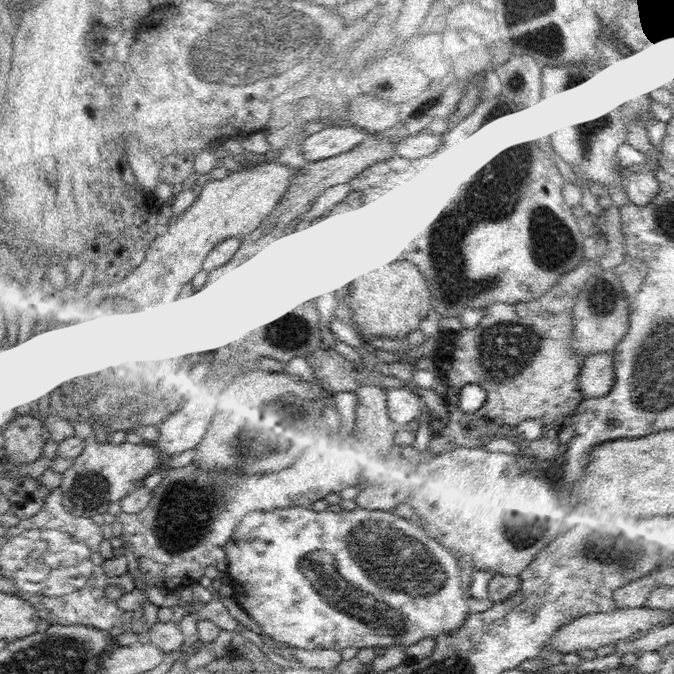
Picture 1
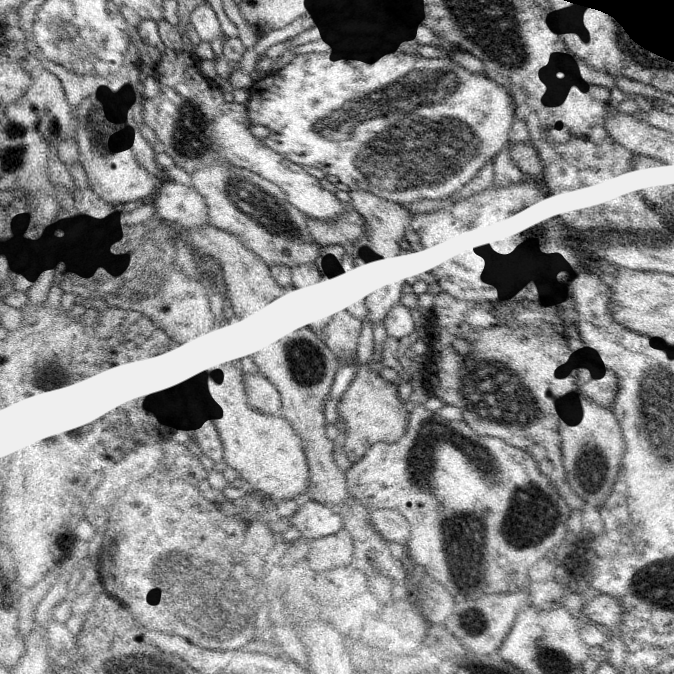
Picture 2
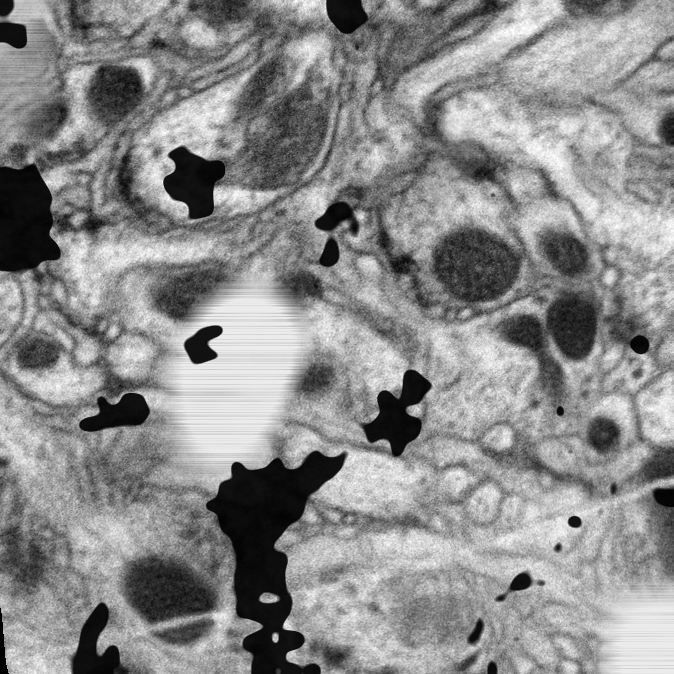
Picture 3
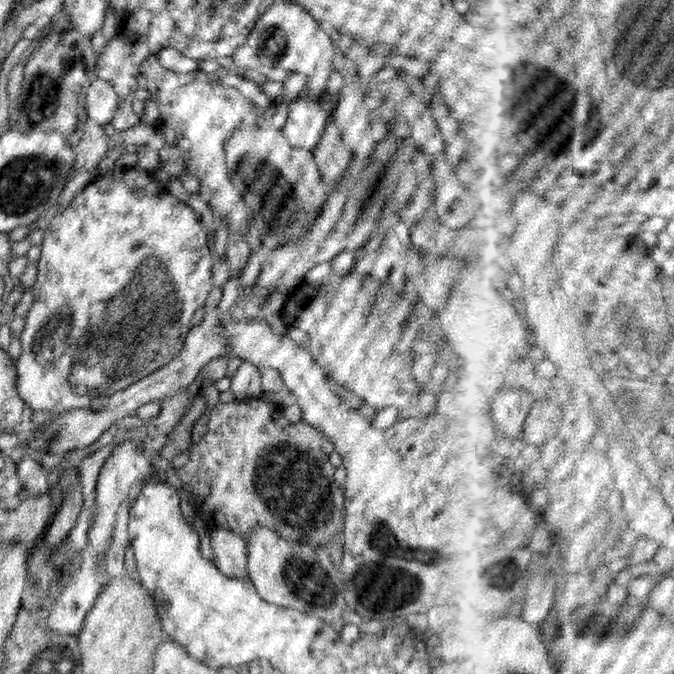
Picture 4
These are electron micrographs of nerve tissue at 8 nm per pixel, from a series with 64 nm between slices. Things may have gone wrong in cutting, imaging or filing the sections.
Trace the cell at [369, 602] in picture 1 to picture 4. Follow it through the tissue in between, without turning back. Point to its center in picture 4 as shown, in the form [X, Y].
[121, 274]

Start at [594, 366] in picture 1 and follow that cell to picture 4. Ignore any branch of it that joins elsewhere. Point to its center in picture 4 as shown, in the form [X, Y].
[229, 551]

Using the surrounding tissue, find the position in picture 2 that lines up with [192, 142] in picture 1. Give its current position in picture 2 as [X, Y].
[190, 491]

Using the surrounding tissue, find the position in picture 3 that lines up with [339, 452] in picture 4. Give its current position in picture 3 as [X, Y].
[446, 319]

